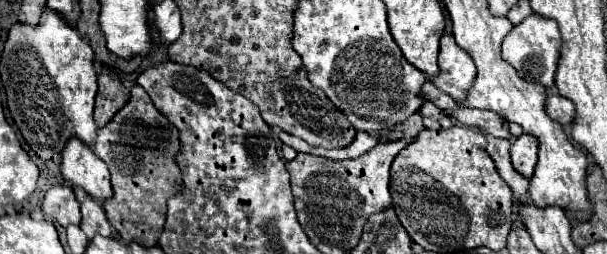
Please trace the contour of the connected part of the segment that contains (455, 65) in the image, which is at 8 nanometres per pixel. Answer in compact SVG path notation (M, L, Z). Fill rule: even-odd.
M445 34L439 50L439 74L431 80L439 90L455 100L461 100L475 80L475 64L471 56L455 44L455 38Z

